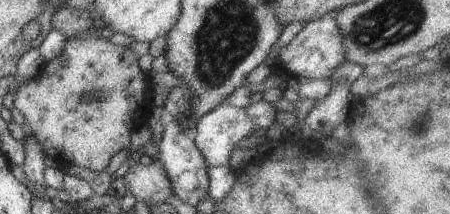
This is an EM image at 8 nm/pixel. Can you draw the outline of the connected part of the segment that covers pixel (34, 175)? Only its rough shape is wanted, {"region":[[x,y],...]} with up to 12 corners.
{"region":[[32,134],[25,149],[25,184],[34,197],[45,197],[45,157]]}

